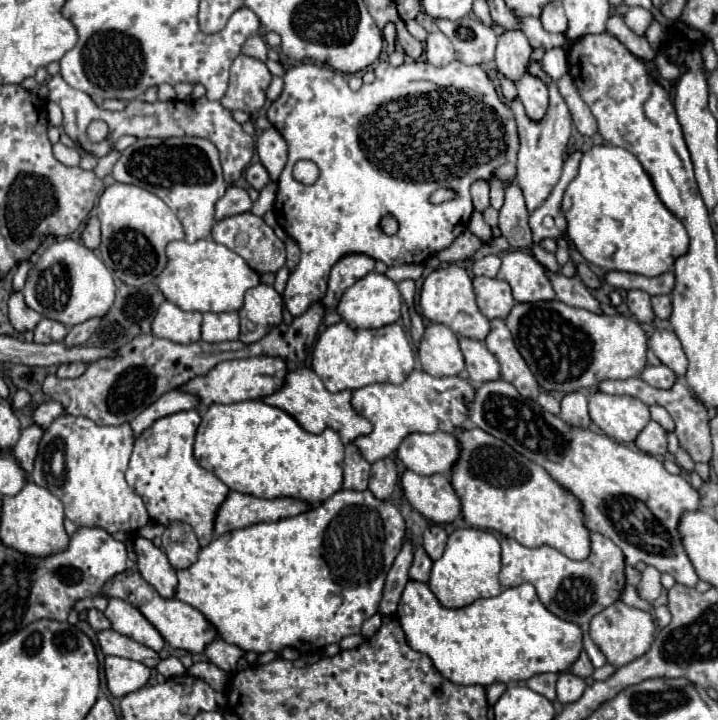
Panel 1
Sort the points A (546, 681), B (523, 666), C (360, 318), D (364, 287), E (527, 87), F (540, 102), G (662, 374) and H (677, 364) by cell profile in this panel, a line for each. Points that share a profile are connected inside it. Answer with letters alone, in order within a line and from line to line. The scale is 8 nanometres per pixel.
A
B
C D
E F
G
H

